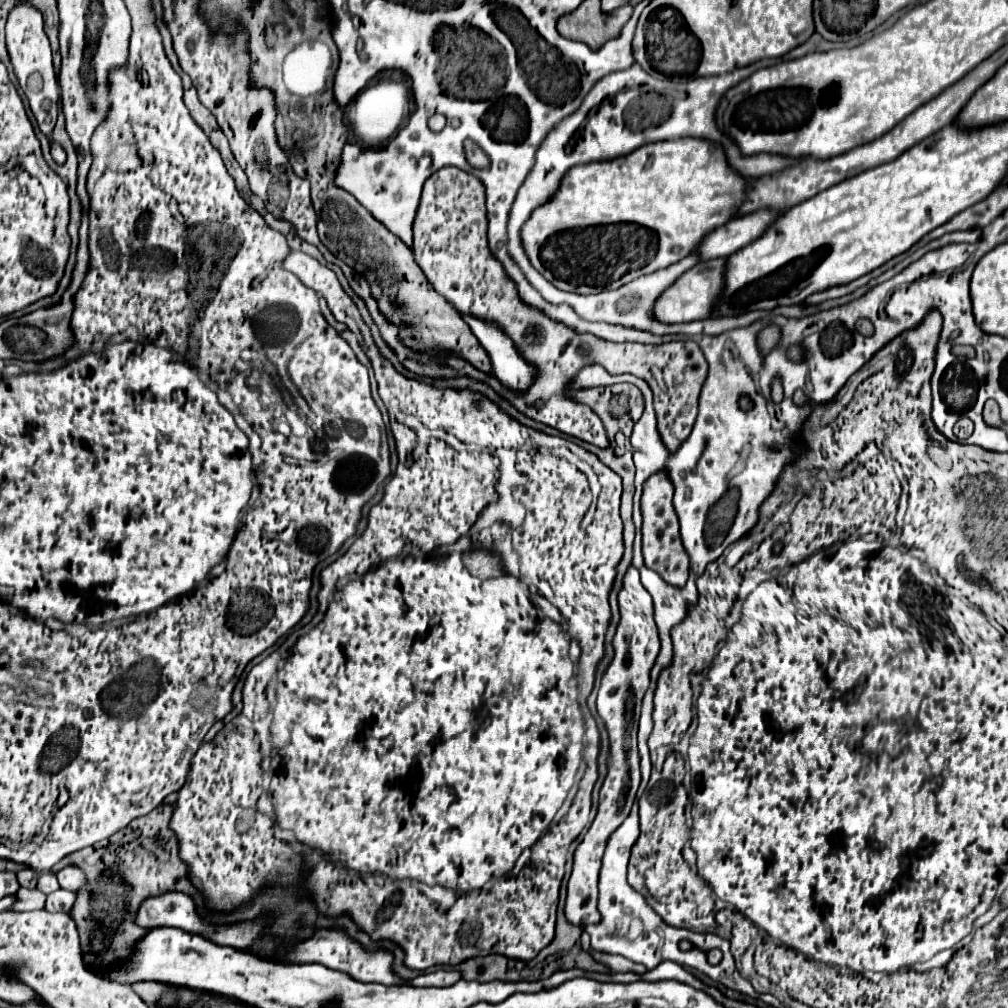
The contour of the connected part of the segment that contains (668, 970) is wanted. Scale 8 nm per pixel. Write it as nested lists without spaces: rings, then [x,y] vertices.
[[[661,962],[657,968],[647,970],[645,972],[645,980],[649,982],[657,982],[657,980],[677,980],[683,984],[689,984],[697,990],[705,990],[705,984],[701,980],[697,980],[693,974],[689,974],[687,970],[683,970],[679,964],[675,962]]]

